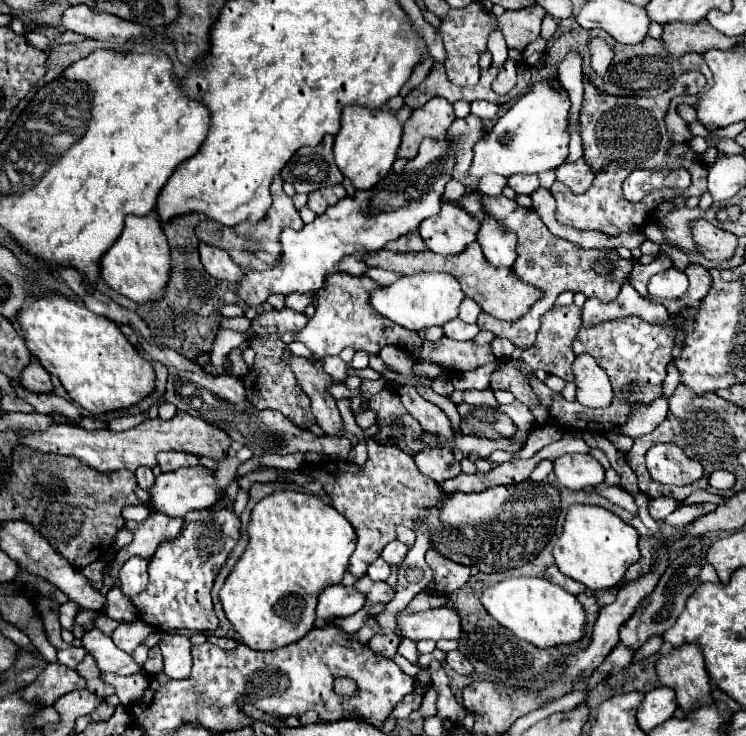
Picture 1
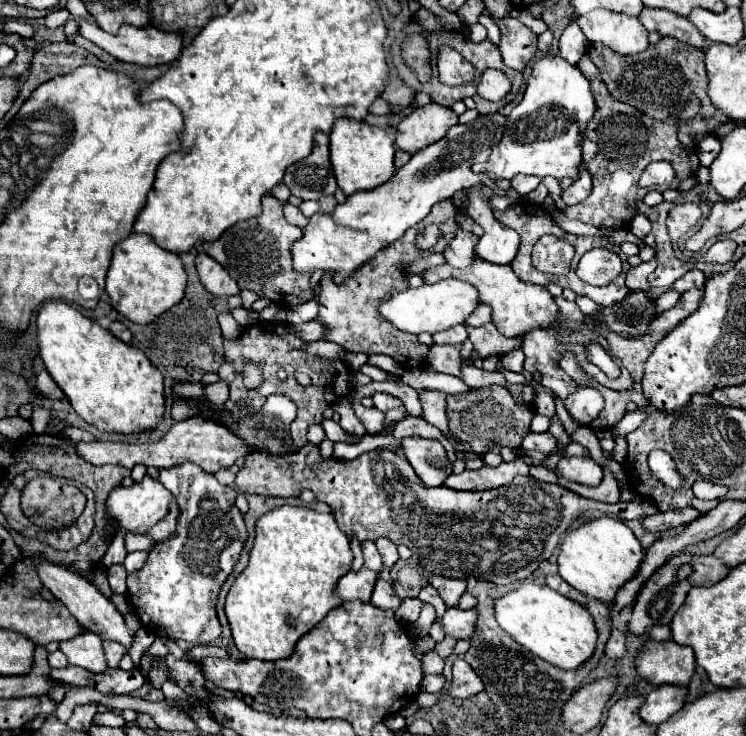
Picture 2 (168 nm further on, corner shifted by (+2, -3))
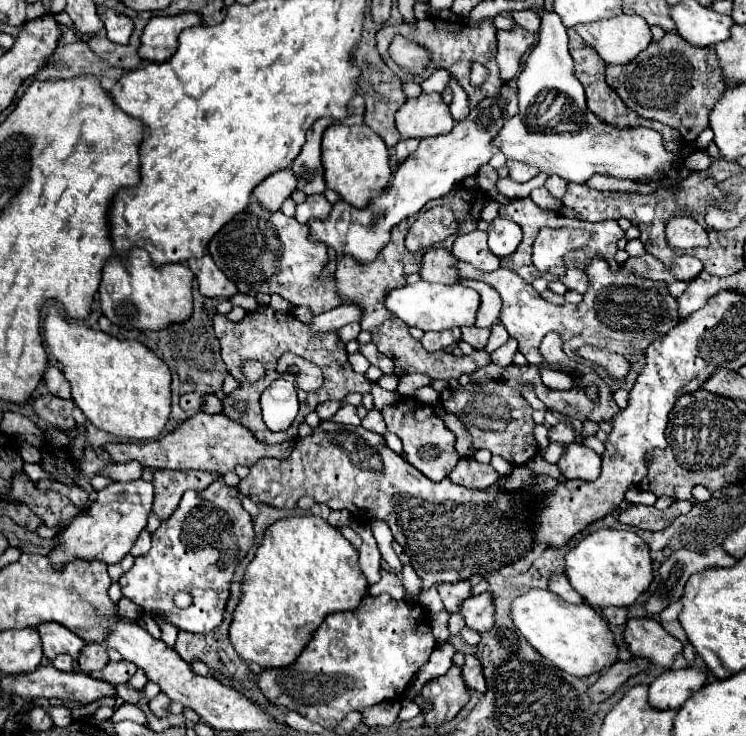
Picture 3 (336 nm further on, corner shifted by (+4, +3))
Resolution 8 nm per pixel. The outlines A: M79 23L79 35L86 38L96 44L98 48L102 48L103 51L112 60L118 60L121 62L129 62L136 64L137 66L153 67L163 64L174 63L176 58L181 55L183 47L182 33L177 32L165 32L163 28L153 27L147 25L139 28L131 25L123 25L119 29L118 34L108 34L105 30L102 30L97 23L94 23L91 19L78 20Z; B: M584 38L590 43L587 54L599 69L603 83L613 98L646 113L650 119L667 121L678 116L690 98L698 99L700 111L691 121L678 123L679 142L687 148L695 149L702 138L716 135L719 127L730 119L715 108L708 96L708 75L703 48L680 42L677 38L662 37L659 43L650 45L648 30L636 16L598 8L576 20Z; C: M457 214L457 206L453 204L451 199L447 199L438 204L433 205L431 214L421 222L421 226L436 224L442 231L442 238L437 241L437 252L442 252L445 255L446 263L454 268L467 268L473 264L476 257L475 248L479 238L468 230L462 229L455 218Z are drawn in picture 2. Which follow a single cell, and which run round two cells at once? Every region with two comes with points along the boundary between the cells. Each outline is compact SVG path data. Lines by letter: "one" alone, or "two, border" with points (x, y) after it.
A: one
B: two, border (590, 44), (592, 42), (599, 42), (623, 55), (632, 55), (643, 51), (649, 44)
C: two, border (460, 227), (450, 240), (442, 252)

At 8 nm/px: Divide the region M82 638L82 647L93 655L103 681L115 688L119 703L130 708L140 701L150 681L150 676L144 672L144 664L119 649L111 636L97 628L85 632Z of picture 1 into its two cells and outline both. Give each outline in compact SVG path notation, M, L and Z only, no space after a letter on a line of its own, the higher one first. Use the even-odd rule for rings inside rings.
M99 629L85 632L82 638L82 647L88 654L93 655L102 673L129 676L144 672L144 664L137 662L132 654L119 649L111 640L111 636L103 634Z
M102 673L103 681L115 688L119 703L130 708L143 697L147 690L150 676L142 673L135 673L129 676L116 675L116 673Z

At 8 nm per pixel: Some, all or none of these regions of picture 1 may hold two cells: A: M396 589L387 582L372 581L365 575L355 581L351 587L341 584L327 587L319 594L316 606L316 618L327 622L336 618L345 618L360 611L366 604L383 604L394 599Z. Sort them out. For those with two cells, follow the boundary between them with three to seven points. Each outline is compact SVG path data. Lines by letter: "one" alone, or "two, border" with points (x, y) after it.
A: two, border (351, 588), (358, 591), (368, 603)

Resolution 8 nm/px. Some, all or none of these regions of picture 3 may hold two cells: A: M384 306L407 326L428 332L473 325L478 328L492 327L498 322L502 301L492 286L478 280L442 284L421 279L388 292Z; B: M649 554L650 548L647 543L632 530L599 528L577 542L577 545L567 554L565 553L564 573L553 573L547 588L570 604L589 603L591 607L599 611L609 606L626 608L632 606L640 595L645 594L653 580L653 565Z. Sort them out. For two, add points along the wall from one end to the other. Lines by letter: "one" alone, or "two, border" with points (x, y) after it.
A: two, border (463, 282), (465, 285), (470, 286), (479, 297), (479, 306), (475, 312), (474, 324)
B: two, border (564, 572), (570, 585), (586, 602)

